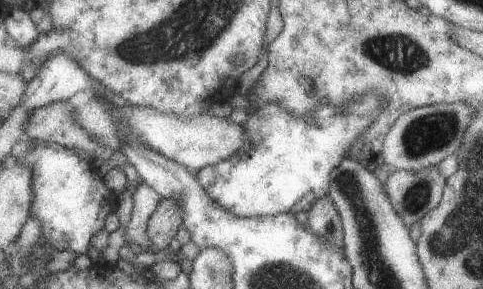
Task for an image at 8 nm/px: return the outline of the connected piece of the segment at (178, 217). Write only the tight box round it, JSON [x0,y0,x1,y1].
[148,198,184,254]

